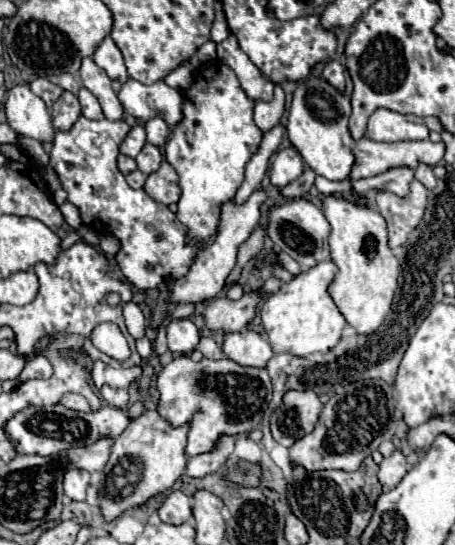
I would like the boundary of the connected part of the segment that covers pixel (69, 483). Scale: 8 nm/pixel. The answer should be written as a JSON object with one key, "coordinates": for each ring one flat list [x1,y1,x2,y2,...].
{"coordinates":[[68,470,64,474,64,494,70,500,84,500,86,498,86,486,88,486,90,474,86,470]]}

